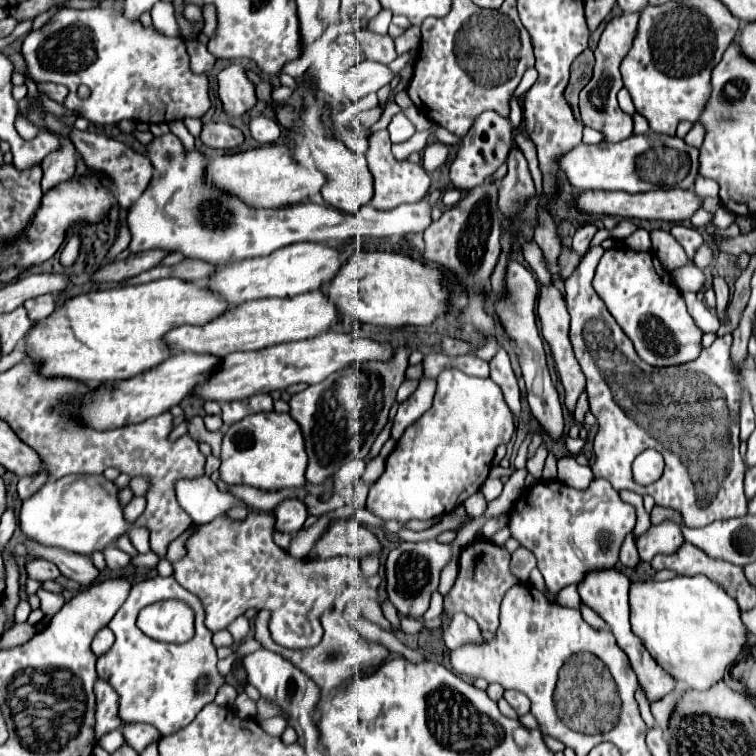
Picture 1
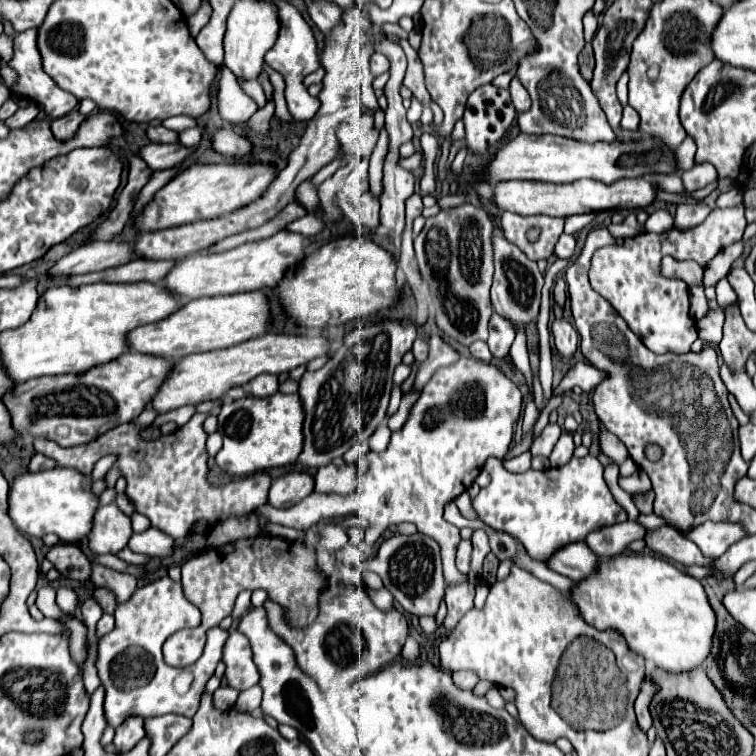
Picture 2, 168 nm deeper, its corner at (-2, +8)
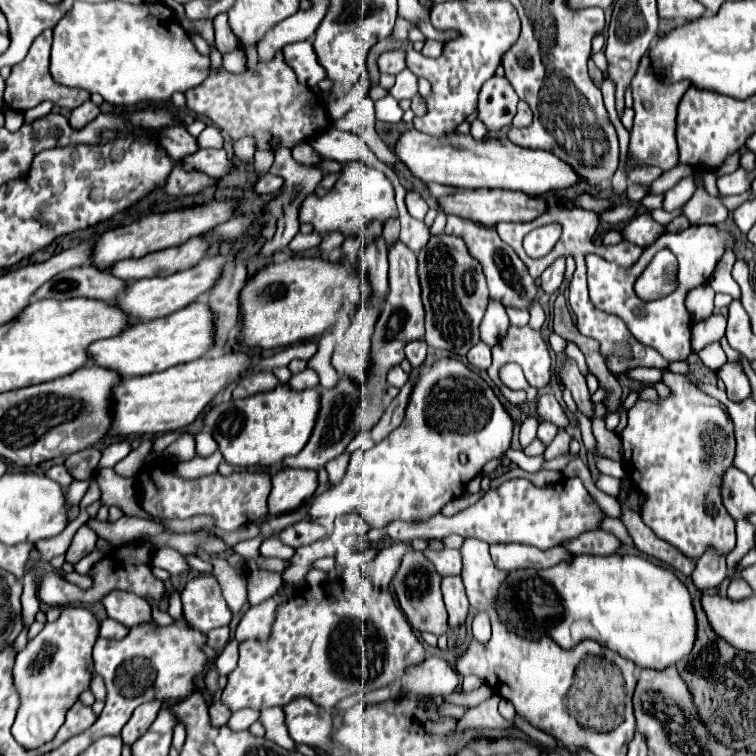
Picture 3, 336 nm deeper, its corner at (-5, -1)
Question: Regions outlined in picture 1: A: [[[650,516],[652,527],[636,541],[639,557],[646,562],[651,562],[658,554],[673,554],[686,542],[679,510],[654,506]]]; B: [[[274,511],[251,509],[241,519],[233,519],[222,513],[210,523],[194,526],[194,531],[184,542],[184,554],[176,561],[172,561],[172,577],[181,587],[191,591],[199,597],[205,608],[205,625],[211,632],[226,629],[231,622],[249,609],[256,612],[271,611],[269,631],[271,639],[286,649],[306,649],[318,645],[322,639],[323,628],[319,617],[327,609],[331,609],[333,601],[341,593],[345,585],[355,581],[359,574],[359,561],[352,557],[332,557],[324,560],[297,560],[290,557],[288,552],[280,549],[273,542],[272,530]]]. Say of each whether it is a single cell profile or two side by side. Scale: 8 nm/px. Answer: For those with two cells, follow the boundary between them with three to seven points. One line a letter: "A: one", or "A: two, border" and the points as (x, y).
A: two, border (681, 524), (668, 519), (652, 526)
B: one

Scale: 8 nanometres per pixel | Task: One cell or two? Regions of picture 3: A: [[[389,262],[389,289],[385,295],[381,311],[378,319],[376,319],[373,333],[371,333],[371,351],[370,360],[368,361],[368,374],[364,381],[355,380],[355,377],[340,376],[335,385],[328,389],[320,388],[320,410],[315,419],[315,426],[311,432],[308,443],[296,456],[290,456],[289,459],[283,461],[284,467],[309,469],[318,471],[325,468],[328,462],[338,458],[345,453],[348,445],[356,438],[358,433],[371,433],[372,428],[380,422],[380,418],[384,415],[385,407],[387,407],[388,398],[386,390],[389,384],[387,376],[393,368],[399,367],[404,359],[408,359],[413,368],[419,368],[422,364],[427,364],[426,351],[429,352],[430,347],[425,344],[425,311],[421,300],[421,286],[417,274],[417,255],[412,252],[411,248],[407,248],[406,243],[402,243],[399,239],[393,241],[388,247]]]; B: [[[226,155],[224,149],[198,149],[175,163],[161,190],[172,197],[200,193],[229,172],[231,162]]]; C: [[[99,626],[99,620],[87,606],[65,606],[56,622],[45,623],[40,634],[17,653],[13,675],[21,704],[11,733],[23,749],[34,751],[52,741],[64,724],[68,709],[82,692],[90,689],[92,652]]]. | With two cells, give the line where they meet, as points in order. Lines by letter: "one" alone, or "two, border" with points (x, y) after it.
A: two, border (423, 338), (413, 339), (404, 347), (405, 358)
B: two, border (178, 162), (190, 170), (205, 172), (217, 180)
C: one

